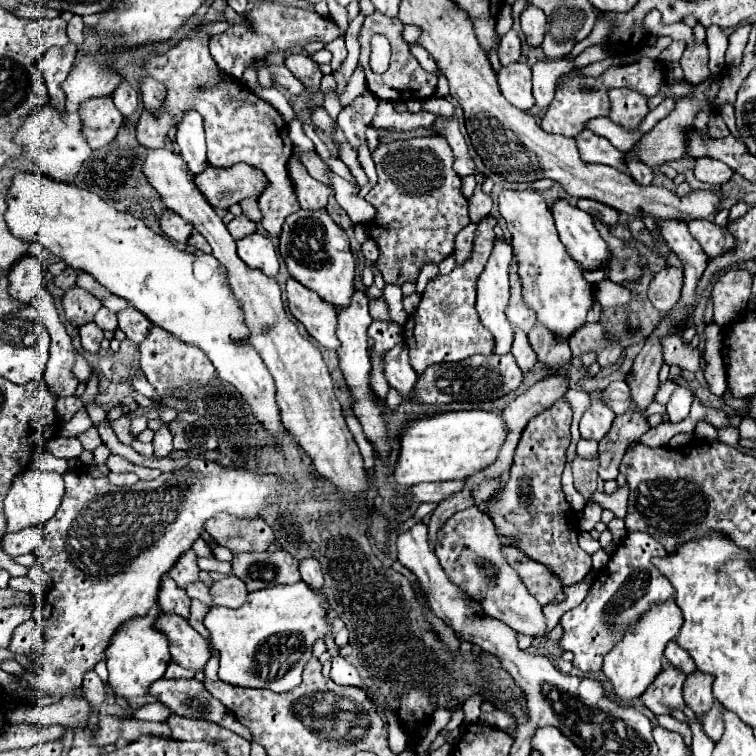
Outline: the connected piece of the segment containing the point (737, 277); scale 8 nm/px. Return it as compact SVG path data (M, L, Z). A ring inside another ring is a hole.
M730 268L718 276L712 290L714 322L718 326L728 326L748 306L750 286L752 276L742 268Z

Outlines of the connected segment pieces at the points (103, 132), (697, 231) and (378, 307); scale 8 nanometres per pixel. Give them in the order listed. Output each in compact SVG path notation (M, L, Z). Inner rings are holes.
M110 96L94 98L80 104L82 136L88 140L90 148L100 148L116 138L116 132L124 120L120 110L114 106Z
M692 220L688 223L691 235L699 242L710 258L723 254L736 246L736 239L726 229L708 220ZM729 240L729 249L726 241Z
M382 298L369 300L369 312L372 318L382 318L382 320L390 320L388 312L386 312L386 302Z

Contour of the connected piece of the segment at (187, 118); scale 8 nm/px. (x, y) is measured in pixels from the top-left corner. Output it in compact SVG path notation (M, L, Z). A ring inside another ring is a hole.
M190 110L184 114L182 124L176 132L176 144L180 148L180 156L188 164L192 174L200 174L206 166L206 142L204 142L204 118Z

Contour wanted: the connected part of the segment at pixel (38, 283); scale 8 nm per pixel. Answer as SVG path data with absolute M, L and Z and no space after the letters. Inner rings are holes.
M34 254L22 256L10 268L10 294L22 302L30 302L42 288L42 264Z

